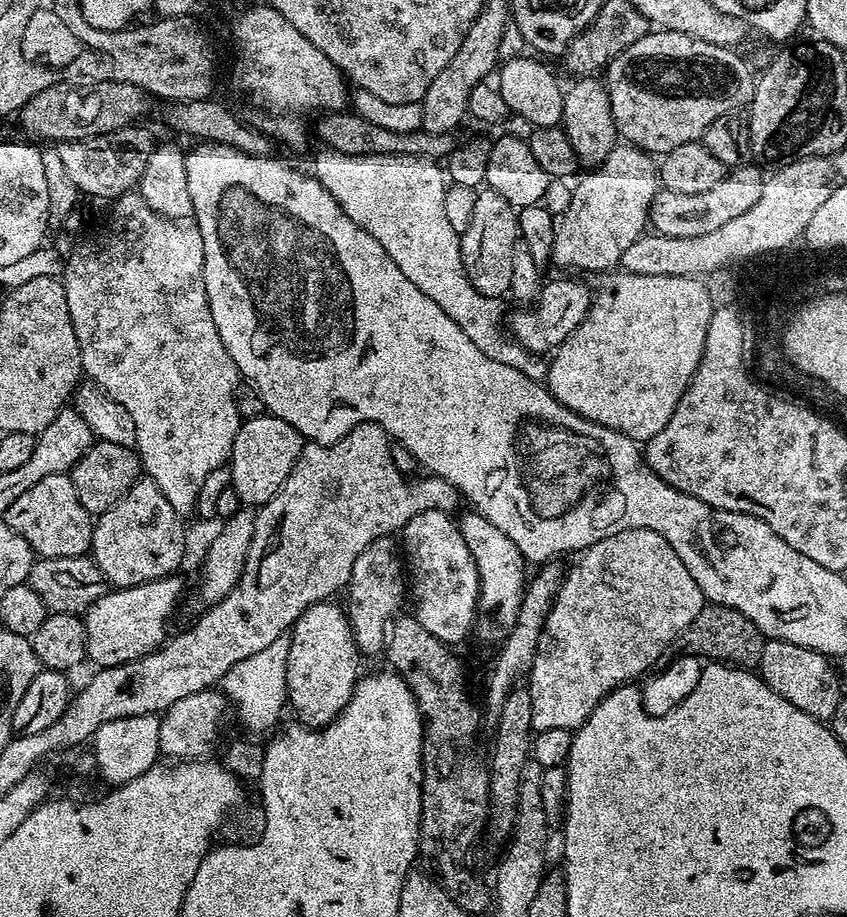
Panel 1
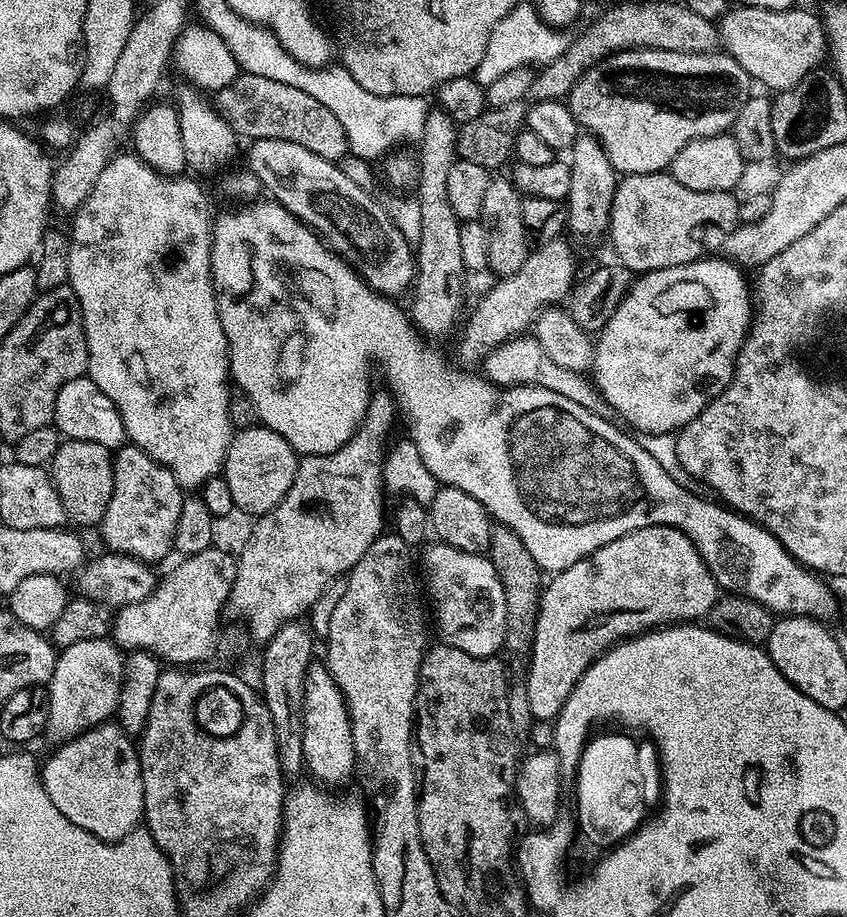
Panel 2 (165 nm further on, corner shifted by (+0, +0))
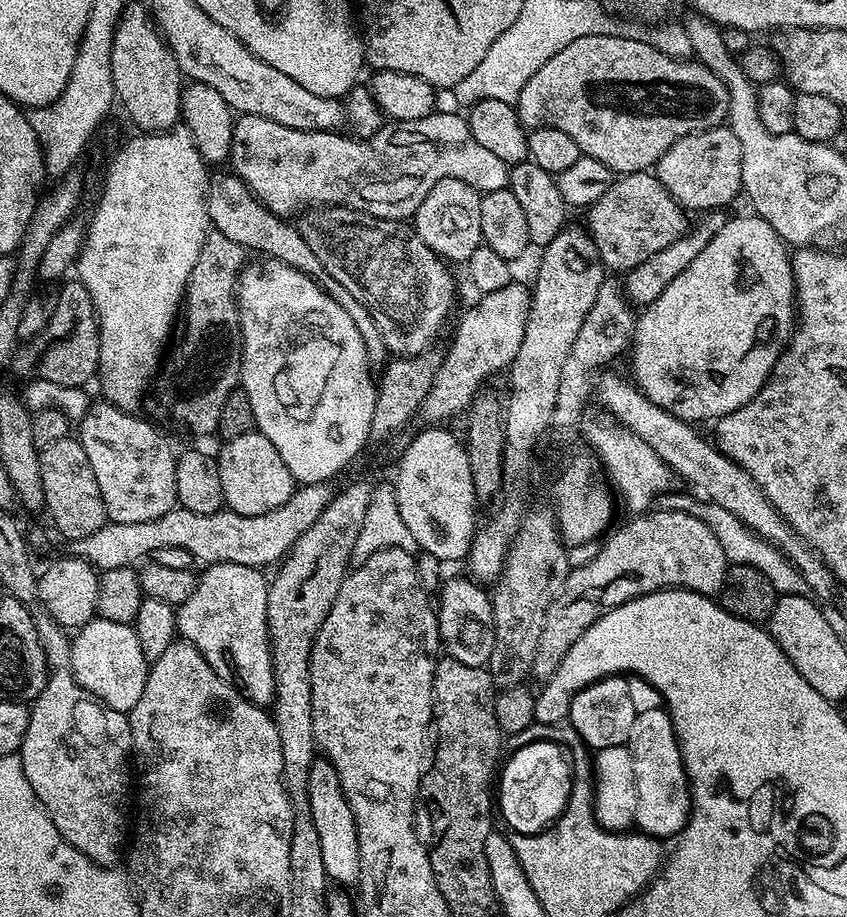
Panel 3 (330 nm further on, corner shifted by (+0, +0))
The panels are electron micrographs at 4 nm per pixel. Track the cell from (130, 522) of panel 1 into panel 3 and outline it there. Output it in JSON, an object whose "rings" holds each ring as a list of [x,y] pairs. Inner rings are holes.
{"rings":[[[107,402],[89,403],[88,410],[82,419],[78,422],[78,439],[82,450],[86,450],[86,458],[90,458],[90,466],[94,466],[94,478],[98,478],[98,490],[102,490],[102,502],[106,506],[106,514],[108,520],[111,523],[117,524],[118,522],[150,522],[154,518],[162,518],[162,514],[166,514],[172,508],[177,507],[176,503],[176,491],[178,486],[174,483],[174,474],[176,473],[176,458],[177,453],[172,452],[172,444],[151,424],[148,420],[143,420],[140,414],[133,414],[131,412],[125,412],[124,409],[109,404]]]}

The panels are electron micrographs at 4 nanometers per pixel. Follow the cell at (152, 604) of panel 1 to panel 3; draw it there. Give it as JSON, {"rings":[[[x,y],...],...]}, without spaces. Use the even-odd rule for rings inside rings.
{"rings":[[[234,562],[209,564],[196,577],[194,594],[186,598],[176,608],[176,631],[188,640],[210,662],[214,674],[225,680],[233,689],[239,690],[252,704],[271,705],[276,689],[272,669],[272,651],[268,641],[268,619],[266,618],[266,598],[269,581],[259,568],[238,566]]]}

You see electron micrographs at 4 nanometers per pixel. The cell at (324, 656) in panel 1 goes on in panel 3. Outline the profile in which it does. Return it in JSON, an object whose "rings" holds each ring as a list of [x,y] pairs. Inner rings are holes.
{"rings":[[[317,758],[312,764],[308,783],[308,801],[310,818],[314,818],[314,827],[318,830],[318,843],[322,846],[322,866],[326,866],[329,881],[333,885],[359,885],[360,851],[358,834],[354,826],[354,814],[350,814],[350,806],[346,802],[346,794],[342,790],[338,772],[326,759]]]}

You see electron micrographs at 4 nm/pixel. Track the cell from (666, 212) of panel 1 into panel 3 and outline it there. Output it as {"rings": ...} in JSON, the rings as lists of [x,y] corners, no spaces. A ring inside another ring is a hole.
{"rings":[[[648,170],[629,172],[613,179],[606,194],[602,194],[598,202],[590,205],[586,215],[588,215],[586,230],[592,236],[594,246],[598,246],[600,260],[604,263],[605,269],[612,271],[613,268],[614,271],[620,272],[616,274],[626,274],[632,268],[637,268],[642,262],[646,262],[650,254],[658,254],[658,250],[666,250],[670,242],[678,242],[678,238],[685,235],[690,227],[689,213],[681,208],[670,194],[670,190],[662,186],[660,179]]]}

